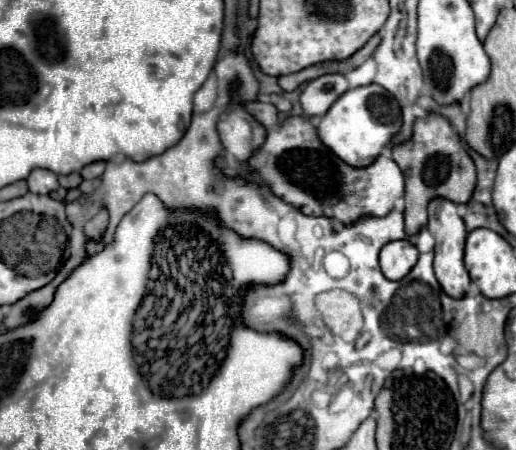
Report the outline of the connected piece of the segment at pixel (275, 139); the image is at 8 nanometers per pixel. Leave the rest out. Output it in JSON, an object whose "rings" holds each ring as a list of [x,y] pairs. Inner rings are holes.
{"rings":[[[259,100],[247,102],[245,108],[267,128],[267,140],[249,160],[249,164],[261,174],[261,180],[269,184],[273,192],[287,204],[299,206],[299,210],[311,216],[323,214],[343,224],[351,224],[363,214],[389,214],[395,200],[403,196],[403,172],[387,154],[377,156],[377,160],[367,168],[351,168],[321,144],[317,130],[309,120],[291,116],[279,124],[277,108]],[[273,124],[279,124],[279,130],[273,130]]]}

